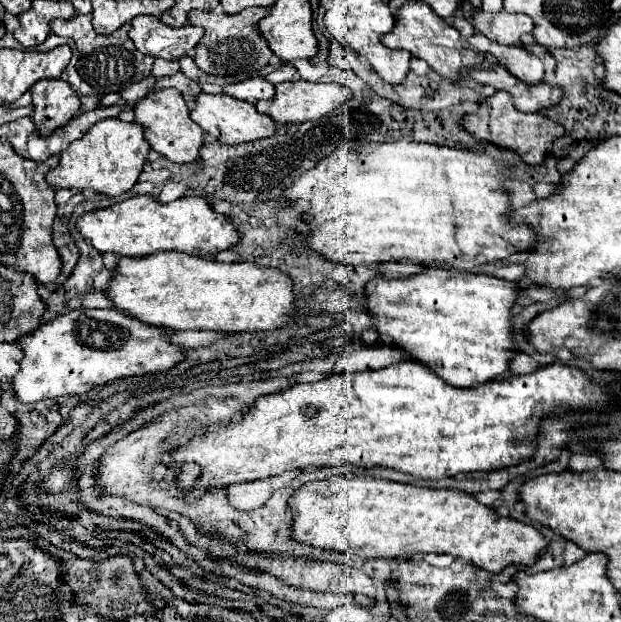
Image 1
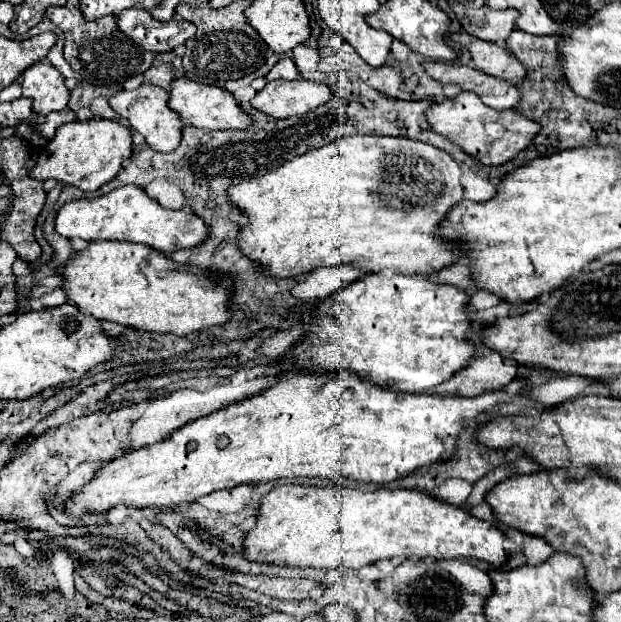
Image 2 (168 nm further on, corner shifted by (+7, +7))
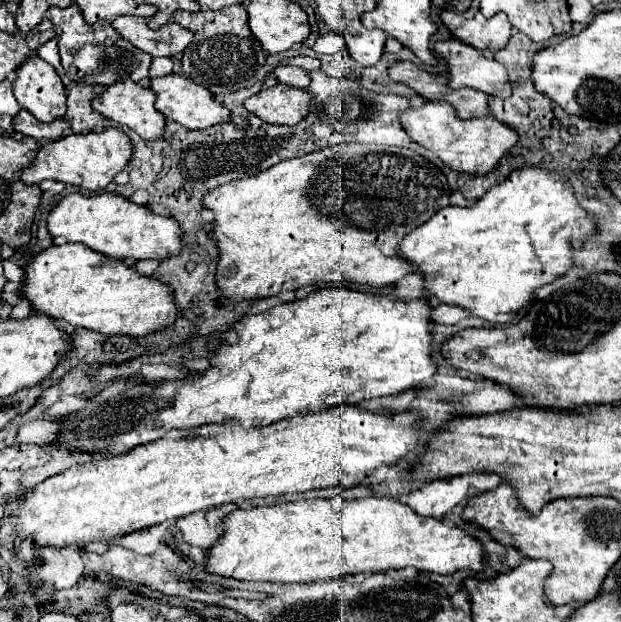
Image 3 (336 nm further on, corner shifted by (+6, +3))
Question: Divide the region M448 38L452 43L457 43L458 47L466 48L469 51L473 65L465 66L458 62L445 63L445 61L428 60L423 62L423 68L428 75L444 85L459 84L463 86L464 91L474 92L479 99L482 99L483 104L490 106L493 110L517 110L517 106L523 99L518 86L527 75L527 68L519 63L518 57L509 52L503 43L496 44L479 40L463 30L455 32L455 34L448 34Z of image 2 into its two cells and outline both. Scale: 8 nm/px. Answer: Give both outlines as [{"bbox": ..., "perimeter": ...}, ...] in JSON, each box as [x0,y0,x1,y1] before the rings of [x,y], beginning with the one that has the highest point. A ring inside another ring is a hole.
[{"bbox":[448,30,527,87],"perimeter":[[[463,30],[455,32],[455,34],[448,34],[448,38],[452,43],[457,43],[458,47],[466,48],[469,51],[473,66],[479,71],[510,81],[516,87],[526,79],[527,68],[519,63],[518,57],[509,52],[503,43],[496,44],[479,40]]]},{"bbox":[424,61,523,110],"perimeter":[[[424,61],[428,75],[441,84],[461,85],[464,91],[474,92],[482,99],[482,103],[493,110],[517,110],[523,99],[519,88],[510,81],[498,79],[497,76],[487,75],[473,65],[445,61]]]}]

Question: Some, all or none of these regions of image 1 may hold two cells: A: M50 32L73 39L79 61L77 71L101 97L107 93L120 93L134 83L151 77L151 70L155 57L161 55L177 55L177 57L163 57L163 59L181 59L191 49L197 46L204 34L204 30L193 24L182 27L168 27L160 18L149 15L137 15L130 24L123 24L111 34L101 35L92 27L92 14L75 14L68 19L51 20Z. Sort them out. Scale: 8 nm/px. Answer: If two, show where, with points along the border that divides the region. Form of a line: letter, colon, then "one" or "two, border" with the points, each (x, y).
A: two, border (129, 25), (127, 34), (134, 46), (141, 52), (154, 58)

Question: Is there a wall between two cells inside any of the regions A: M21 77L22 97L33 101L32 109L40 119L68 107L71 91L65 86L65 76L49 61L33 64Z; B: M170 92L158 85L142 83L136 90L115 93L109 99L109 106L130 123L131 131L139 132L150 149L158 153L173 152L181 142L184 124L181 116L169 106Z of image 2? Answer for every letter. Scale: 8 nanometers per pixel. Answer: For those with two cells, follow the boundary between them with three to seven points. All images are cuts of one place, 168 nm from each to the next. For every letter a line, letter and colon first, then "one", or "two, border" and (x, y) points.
A: one
B: one

